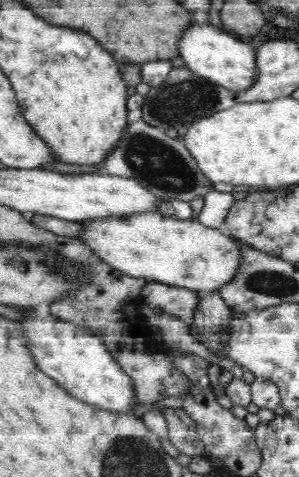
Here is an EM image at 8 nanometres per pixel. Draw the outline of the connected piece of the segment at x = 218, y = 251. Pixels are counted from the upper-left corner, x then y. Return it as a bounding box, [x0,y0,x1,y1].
[78,211,242,293]

